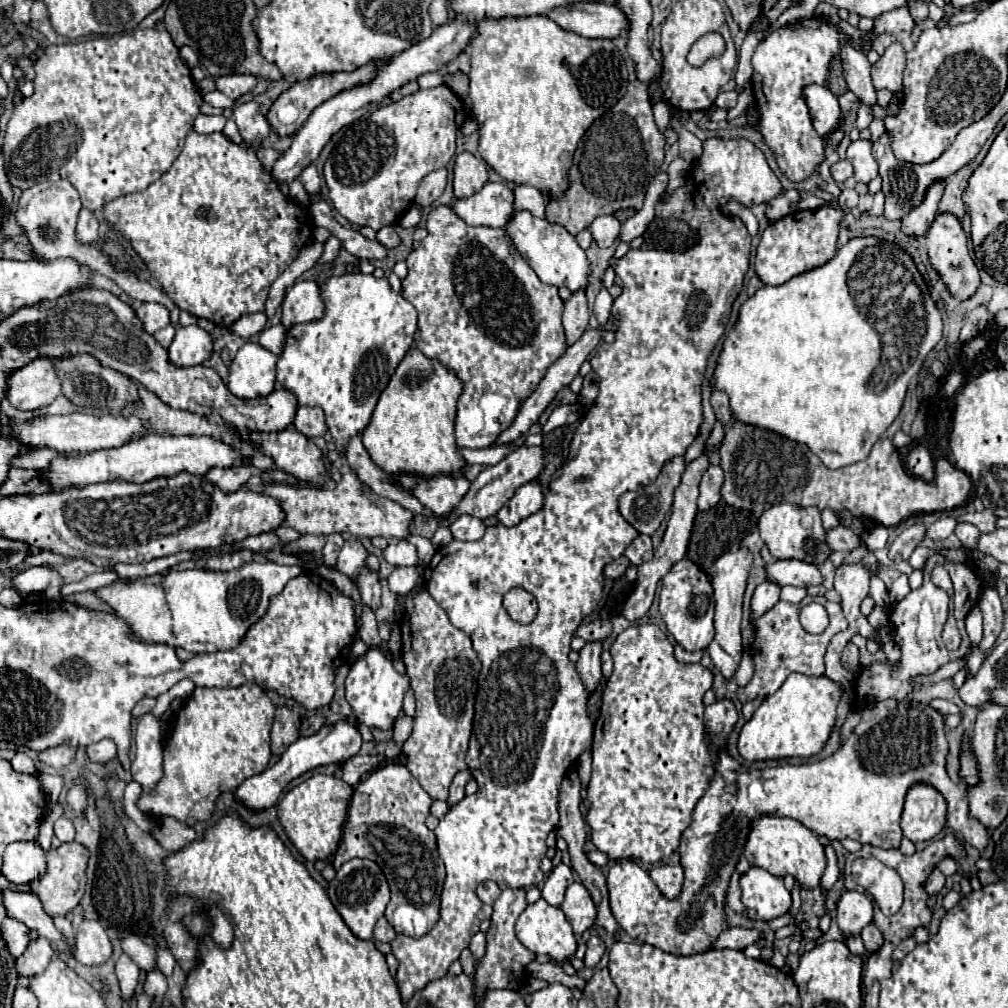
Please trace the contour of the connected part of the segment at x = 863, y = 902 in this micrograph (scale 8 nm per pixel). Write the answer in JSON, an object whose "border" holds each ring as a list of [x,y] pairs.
{"border":[[[844,892],[840,902],[838,902],[838,926],[840,926],[840,932],[844,934],[844,938],[860,936],[862,928],[868,926],[870,922],[872,922],[872,902],[866,898],[866,894],[862,894],[862,892]]]}

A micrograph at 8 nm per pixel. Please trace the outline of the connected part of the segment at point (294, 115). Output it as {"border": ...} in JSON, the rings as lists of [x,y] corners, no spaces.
{"border":[[[380,60],[380,62],[368,62],[366,66],[360,66],[358,70],[354,72],[336,72],[336,74],[318,74],[318,76],[312,76],[308,80],[302,80],[302,82],[296,82],[294,86],[290,86],[286,92],[282,92],[276,102],[270,106],[266,118],[270,122],[270,128],[272,132],[276,132],[278,136],[292,136],[294,132],[298,132],[298,128],[308,120],[310,112],[320,106],[322,102],[330,100],[332,96],[336,96],[338,92],[342,90],[350,90],[354,86],[360,86],[360,84],[368,84],[374,80],[376,72],[378,72],[378,64],[386,64],[386,60]]]}

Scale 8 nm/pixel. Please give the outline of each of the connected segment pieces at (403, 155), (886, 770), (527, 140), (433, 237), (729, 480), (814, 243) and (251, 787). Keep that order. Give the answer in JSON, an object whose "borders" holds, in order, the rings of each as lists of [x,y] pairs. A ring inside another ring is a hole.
{"borders":[[[[442,84],[426,90],[420,88],[418,92],[382,106],[366,118],[360,118],[352,126],[348,126],[324,164],[324,180],[330,190],[334,208],[356,226],[370,226],[374,230],[380,230],[384,226],[396,224],[400,216],[412,206],[422,178],[432,170],[444,168],[454,156],[458,116],[462,114],[462,108],[464,106],[460,98],[446,84]]],[[[722,698],[716,700],[714,704],[706,706],[704,712],[704,726],[706,726],[706,740],[718,752],[716,762],[714,762],[714,776],[708,782],[708,788],[704,790],[702,798],[694,806],[692,812],[692,826],[688,826],[680,838],[680,854],[682,854],[682,868],[686,874],[682,894],[676,900],[664,898],[652,878],[648,876],[646,870],[638,866],[634,860],[618,860],[610,866],[608,870],[608,892],[610,892],[610,908],[620,924],[620,928],[650,946],[656,946],[664,952],[670,954],[698,954],[706,952],[712,948],[712,942],[716,936],[726,930],[724,922],[724,902],[726,902],[726,886],[736,870],[738,856],[742,854],[742,846],[746,842],[750,822],[752,818],[760,814],[778,814],[778,816],[788,816],[796,818],[802,822],[806,828],[810,828],[818,836],[826,836],[828,840],[842,840],[842,838],[852,838],[858,840],[860,844],[872,844],[880,848],[898,848],[902,840],[902,830],[900,830],[900,814],[904,806],[906,792],[910,786],[922,782],[934,786],[944,798],[946,798],[946,826],[950,826],[956,832],[962,832],[964,838],[970,844],[976,844],[978,850],[982,850],[988,844],[988,832],[982,824],[976,820],[970,820],[968,816],[968,798],[966,790],[958,784],[954,784],[948,778],[946,772],[946,754],[948,754],[948,740],[944,732],[944,714],[934,710],[932,706],[916,702],[916,700],[882,700],[868,704],[860,712],[862,720],[854,726],[852,734],[844,742],[844,746],[838,748],[836,754],[832,754],[826,760],[820,762],[810,762],[810,764],[798,764],[798,766],[776,766],[776,768],[752,769],[745,768],[738,764],[734,758],[730,758],[727,752],[727,740],[732,734],[734,724],[738,722],[738,712],[732,700]],[[728,784],[738,784],[738,790],[728,792]]],[[[526,16],[482,20],[478,24],[478,36],[470,44],[470,56],[470,98],[480,132],[480,156],[500,178],[534,186],[544,200],[562,198],[570,188],[568,170],[580,138],[588,126],[610,110],[626,92],[628,80],[618,48],[610,40],[590,40],[562,30],[546,16]]],[[[436,206],[426,216],[426,230],[428,236],[420,242],[420,248],[412,250],[406,258],[408,276],[402,280],[402,296],[418,310],[418,328],[422,332],[418,350],[428,358],[440,360],[464,384],[454,422],[458,446],[490,448],[490,438],[496,440],[510,426],[514,414],[518,414],[516,402],[526,400],[542,380],[542,374],[546,374],[550,362],[566,352],[568,344],[562,328],[564,302],[556,286],[540,282],[502,228],[472,228],[448,206]]],[[[736,422],[726,428],[726,436],[720,444],[720,466],[726,474],[722,498],[730,506],[758,514],[780,502],[792,502],[804,508],[830,508],[834,514],[850,510],[854,516],[868,516],[890,528],[898,526],[912,514],[954,510],[956,506],[964,506],[972,496],[970,476],[962,474],[962,470],[954,468],[946,458],[936,460],[934,482],[924,482],[922,478],[908,474],[890,438],[878,440],[866,460],[846,468],[828,470],[804,444],[782,438],[770,430]]],[[[828,206],[828,208],[816,208],[816,210],[796,210],[788,214],[786,218],[780,218],[778,222],[770,224],[756,250],[756,274],[764,284],[784,284],[790,278],[814,270],[836,254],[836,240],[840,232],[840,222],[844,218],[844,212],[840,206]]],[[[340,720],[336,724],[324,724],[316,734],[306,736],[306,738],[298,738],[294,744],[290,744],[274,766],[266,768],[262,774],[246,778],[238,786],[236,796],[248,808],[270,808],[278,802],[282,790],[286,788],[286,784],[290,780],[294,780],[296,776],[300,776],[300,774],[304,774],[304,772],[308,772],[316,766],[324,766],[324,764],[330,764],[330,762],[346,762],[348,758],[358,754],[360,744],[362,744],[362,738],[360,738],[360,732],[358,732],[354,722]]]]}

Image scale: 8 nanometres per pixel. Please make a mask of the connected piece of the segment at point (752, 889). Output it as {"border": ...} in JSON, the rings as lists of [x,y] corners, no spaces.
{"border":[[[752,866],[740,876],[740,890],[742,904],[746,908],[744,914],[750,920],[770,922],[778,916],[784,916],[792,906],[792,898],[784,886],[784,878],[778,878],[758,866]]]}

